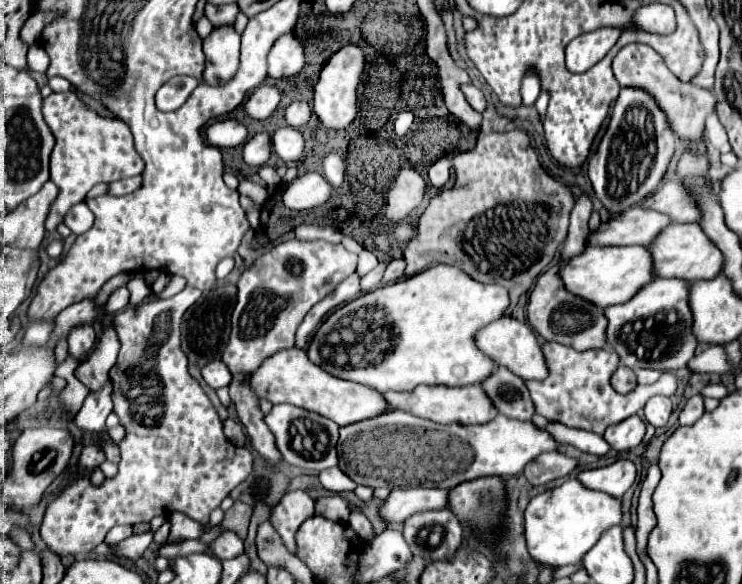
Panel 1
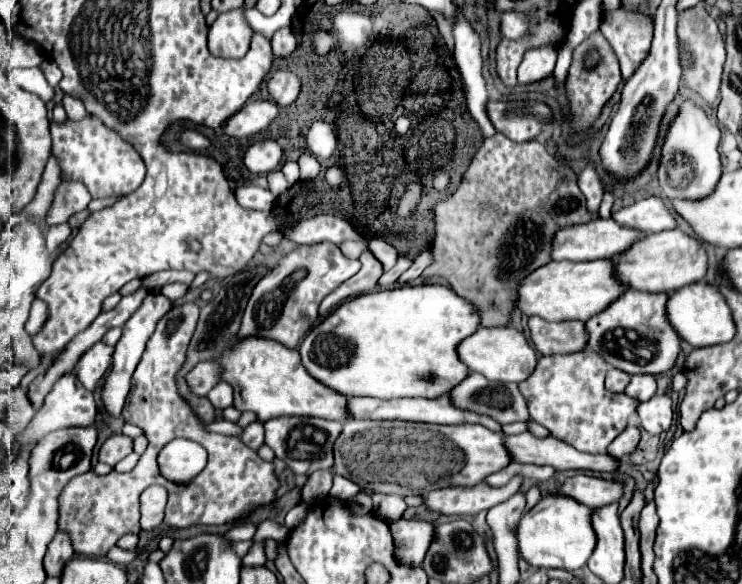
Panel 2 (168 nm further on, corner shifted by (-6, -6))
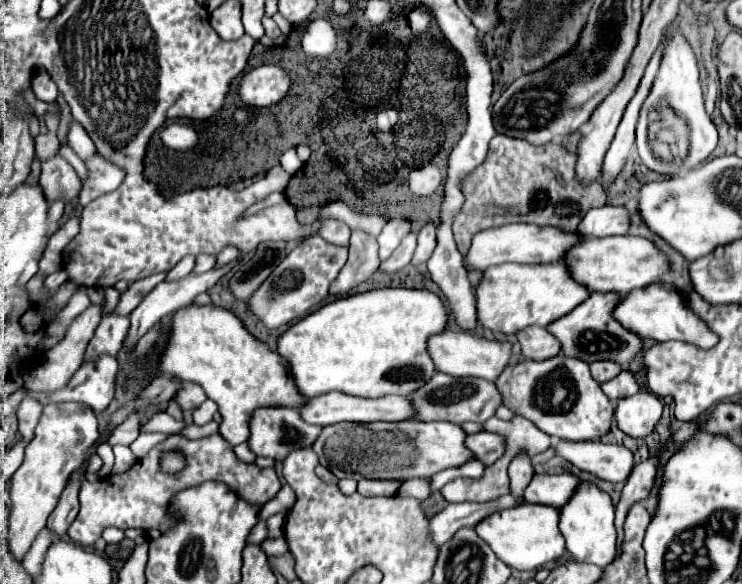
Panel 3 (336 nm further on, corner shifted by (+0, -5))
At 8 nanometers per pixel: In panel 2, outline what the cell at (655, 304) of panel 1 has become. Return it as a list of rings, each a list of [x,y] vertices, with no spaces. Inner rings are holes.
[[[626,290],[604,312],[586,320],[588,348],[598,352],[612,368],[628,374],[662,374],[672,370],[678,362],[682,340],[666,318],[666,298],[670,298],[666,292]]]

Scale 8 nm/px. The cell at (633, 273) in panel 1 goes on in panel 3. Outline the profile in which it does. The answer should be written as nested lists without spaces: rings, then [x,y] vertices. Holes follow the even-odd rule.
[[[540,263],[540,265],[496,265],[486,269],[480,283],[474,287],[478,323],[492,333],[514,335],[530,325],[548,327],[552,321],[570,313],[576,305],[588,299],[588,289],[572,281],[564,263]]]

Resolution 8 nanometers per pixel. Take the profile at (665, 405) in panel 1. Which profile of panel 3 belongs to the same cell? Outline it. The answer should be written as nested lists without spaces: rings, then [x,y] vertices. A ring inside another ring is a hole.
[[[638,391],[632,397],[624,397],[616,401],[614,409],[618,429],[636,439],[646,437],[660,421],[662,407],[662,401],[650,391]]]

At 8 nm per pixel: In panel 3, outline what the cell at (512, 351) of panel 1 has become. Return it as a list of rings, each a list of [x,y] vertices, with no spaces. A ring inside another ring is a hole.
[[[446,329],[446,333],[432,335],[428,339],[428,355],[432,357],[436,371],[448,373],[452,377],[480,377],[488,381],[496,381],[496,377],[504,371],[510,359],[510,343],[500,343],[500,341],[488,341],[480,335],[466,333],[462,329]]]

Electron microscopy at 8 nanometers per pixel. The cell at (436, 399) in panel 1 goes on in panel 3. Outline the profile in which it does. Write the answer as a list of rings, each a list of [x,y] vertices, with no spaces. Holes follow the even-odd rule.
[[[324,393],[320,397],[308,399],[300,409],[300,417],[312,425],[334,425],[342,421],[352,421],[352,423],[370,423],[370,421],[404,421],[414,417],[414,407],[406,397],[400,395],[388,395],[388,397],[378,397],[378,399],[362,399],[362,397],[352,397],[346,393]]]

